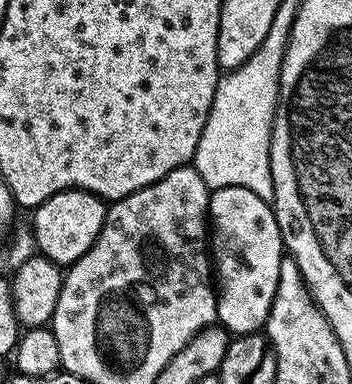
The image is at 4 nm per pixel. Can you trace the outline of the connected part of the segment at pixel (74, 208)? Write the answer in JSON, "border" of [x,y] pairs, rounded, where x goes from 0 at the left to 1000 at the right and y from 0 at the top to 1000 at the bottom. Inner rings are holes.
{"border":[[[227,492],[165,503],[97,547],[94,599],[108,656],[170,695],[219,688],[259,651],[264,633],[276,633],[304,578],[307,542],[307,526],[261,503],[236,503]]]}

